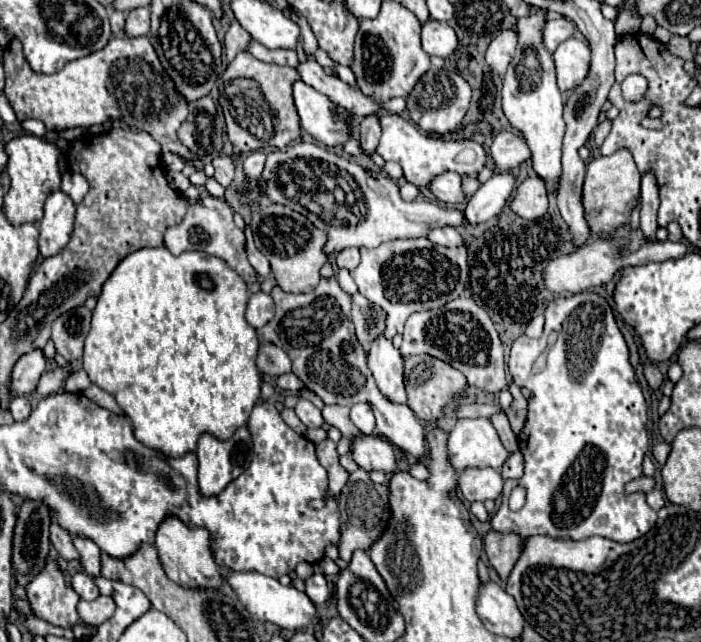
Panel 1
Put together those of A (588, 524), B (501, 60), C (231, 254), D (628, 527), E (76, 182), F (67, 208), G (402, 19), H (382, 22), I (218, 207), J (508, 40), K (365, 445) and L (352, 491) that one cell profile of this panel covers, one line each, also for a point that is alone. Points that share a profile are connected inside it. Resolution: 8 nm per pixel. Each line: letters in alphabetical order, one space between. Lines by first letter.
A D
B J
C I
E
F
G H
K
L

